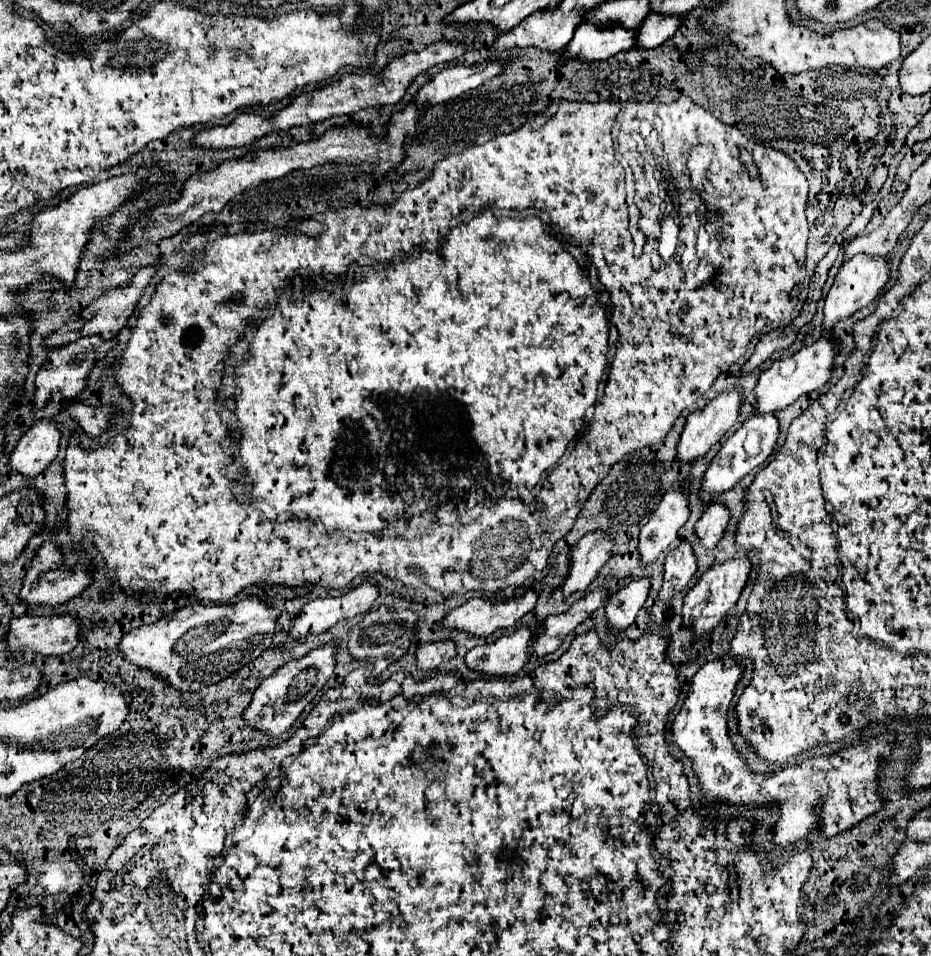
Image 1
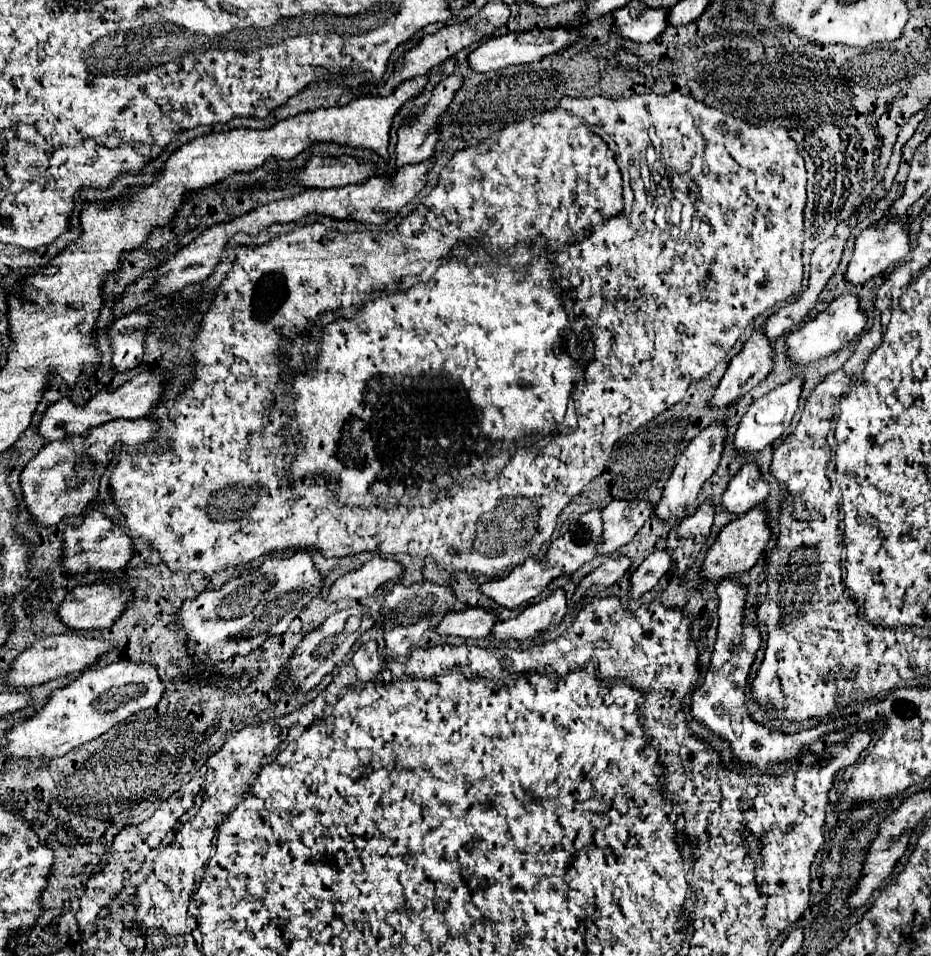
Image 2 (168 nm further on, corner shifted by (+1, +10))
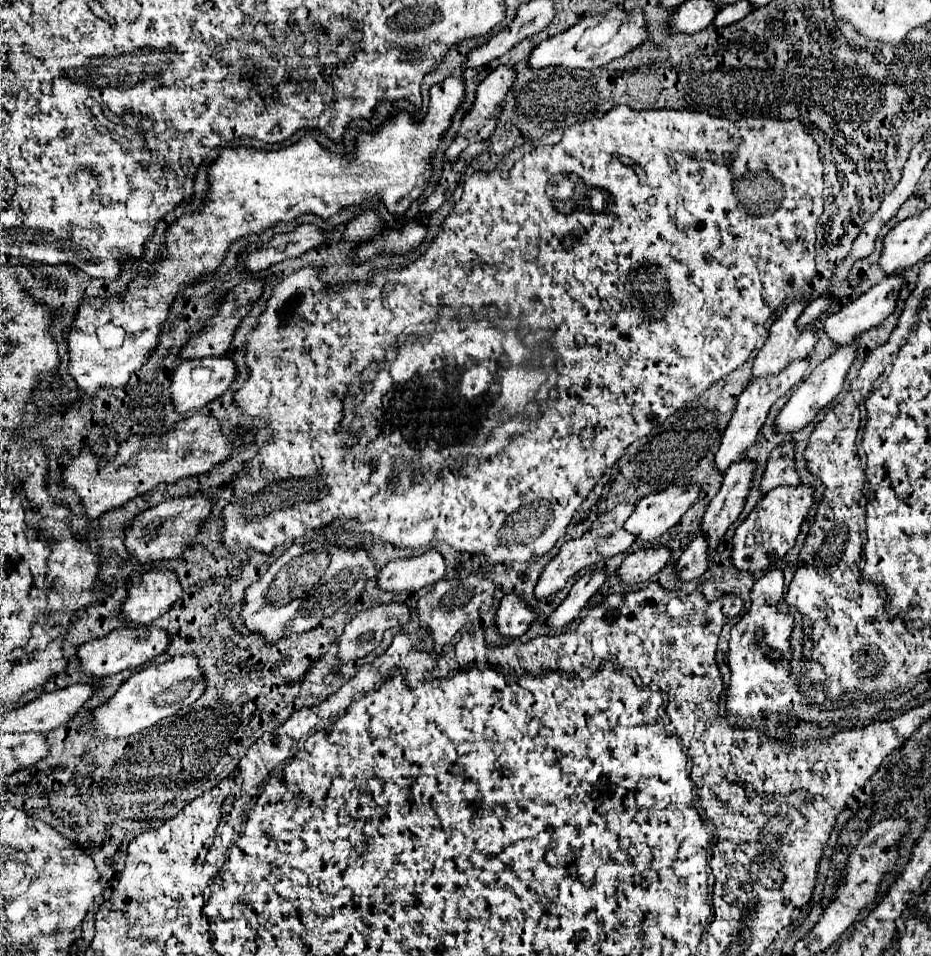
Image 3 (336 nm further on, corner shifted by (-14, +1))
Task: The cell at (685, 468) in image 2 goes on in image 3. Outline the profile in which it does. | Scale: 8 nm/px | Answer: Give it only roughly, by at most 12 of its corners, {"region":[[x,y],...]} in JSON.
{"region":[[807,359],[751,381],[723,431],[715,469],[747,457],[771,405],[807,371]]}

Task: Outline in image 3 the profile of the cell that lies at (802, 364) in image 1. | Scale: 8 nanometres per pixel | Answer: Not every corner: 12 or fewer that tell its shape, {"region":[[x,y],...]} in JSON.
{"region":[[885,277],[829,315],[823,331],[837,347],[881,325],[905,285]]}

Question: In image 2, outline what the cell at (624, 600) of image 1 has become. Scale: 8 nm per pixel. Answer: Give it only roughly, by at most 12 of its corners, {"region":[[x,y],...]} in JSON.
{"region":[[666,550],[650,554],[630,578],[632,596],[652,590],[672,570]]}

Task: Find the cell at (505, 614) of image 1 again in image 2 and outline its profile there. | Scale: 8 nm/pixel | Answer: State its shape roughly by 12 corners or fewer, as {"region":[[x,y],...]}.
{"region":[[602,510],[554,540],[544,560],[528,558],[480,592],[516,608],[550,580],[596,556]]}

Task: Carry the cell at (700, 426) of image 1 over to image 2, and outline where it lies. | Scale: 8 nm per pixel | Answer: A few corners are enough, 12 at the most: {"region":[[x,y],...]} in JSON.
{"region":[[756,328],[730,360],[712,406],[726,408],[770,374],[774,346]]}

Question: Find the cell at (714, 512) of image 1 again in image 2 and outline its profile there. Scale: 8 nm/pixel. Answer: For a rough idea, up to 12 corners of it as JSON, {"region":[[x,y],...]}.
{"region":[[756,462],[730,480],[722,506],[744,514],[768,496]]}

